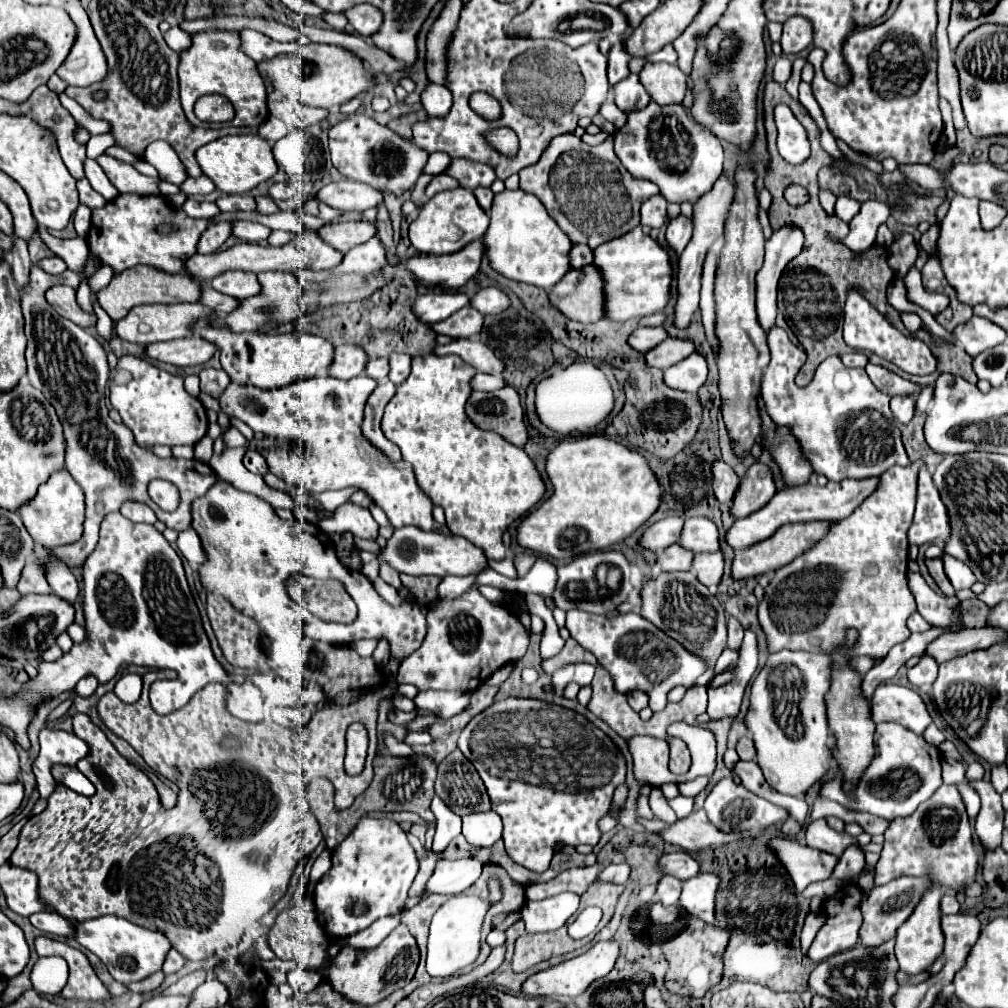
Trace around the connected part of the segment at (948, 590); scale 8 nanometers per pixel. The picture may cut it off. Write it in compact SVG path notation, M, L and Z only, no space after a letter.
M941 557L927 559L925 563L927 563L927 569L929 569L931 577L933 577L933 579L935 579L935 583L939 585L939 589L941 589L941 591L943 591L947 597L953 597L953 595L955 595L955 589L953 589L953 585L949 583L949 579L945 577L945 571L943 571L943 561L941 561Z

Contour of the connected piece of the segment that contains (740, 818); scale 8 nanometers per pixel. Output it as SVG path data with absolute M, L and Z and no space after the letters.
M723 777L711 789L711 793L705 799L705 813L707 813L709 821L725 833L739 833L739 831L747 831L747 829L767 829L767 827L775 825L775 821L785 821L789 817L789 813L785 809L757 797L755 793L749 793L733 777Z

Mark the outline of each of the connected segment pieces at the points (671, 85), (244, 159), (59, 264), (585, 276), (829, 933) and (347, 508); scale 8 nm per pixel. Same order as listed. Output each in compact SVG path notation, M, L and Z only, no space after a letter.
M647 63L639 73L643 87L659 105L681 103L687 93L687 75L669 63Z
M227 135L215 139L197 151L197 161L203 173L215 183L215 187L225 193L247 193L269 181L279 169L271 145L259 135Z
M47 257L47 259L39 261L39 267L45 269L47 273L63 273L67 269L67 265L61 257Z
M595 265L569 271L549 293L551 303L573 321L597 323L605 317L603 277Z
M847 885L839 895L825 901L827 923L819 929L812 942L808 957L812 961L823 961L833 953L841 953L857 945L861 927L861 891L857 885Z
M345 503L341 505L331 523L325 523L325 519L321 521L321 529L327 531L327 533L343 533L343 531L351 531L353 535L357 537L365 537L365 539L375 539L377 537L377 531L379 531L379 525L375 523L375 519L371 517L369 509L365 507L359 507L355 503Z

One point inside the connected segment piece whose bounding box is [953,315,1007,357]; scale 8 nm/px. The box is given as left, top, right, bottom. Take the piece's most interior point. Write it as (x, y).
(978, 334)

